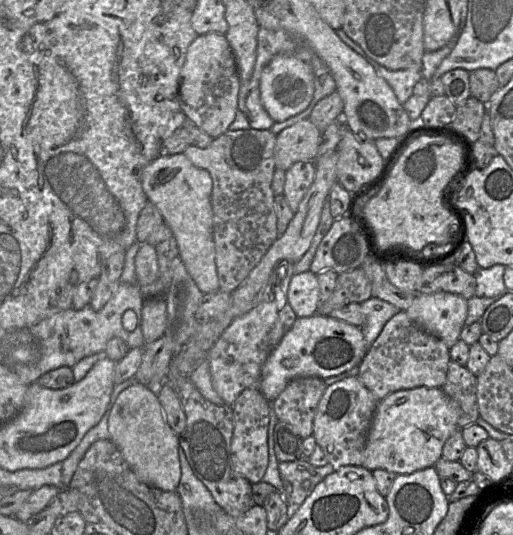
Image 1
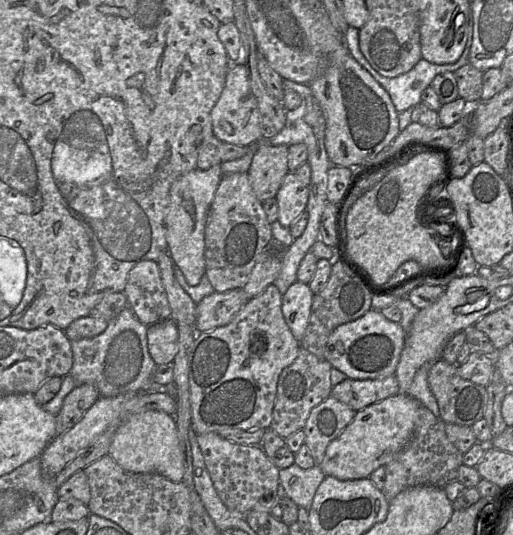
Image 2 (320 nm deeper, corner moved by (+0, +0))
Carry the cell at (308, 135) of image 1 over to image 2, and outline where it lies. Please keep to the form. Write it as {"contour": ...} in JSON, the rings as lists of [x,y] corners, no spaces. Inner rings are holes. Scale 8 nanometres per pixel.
{"contour":[[[257,145],[247,171],[256,198],[264,202],[276,197],[281,183],[289,172],[287,145]]]}

